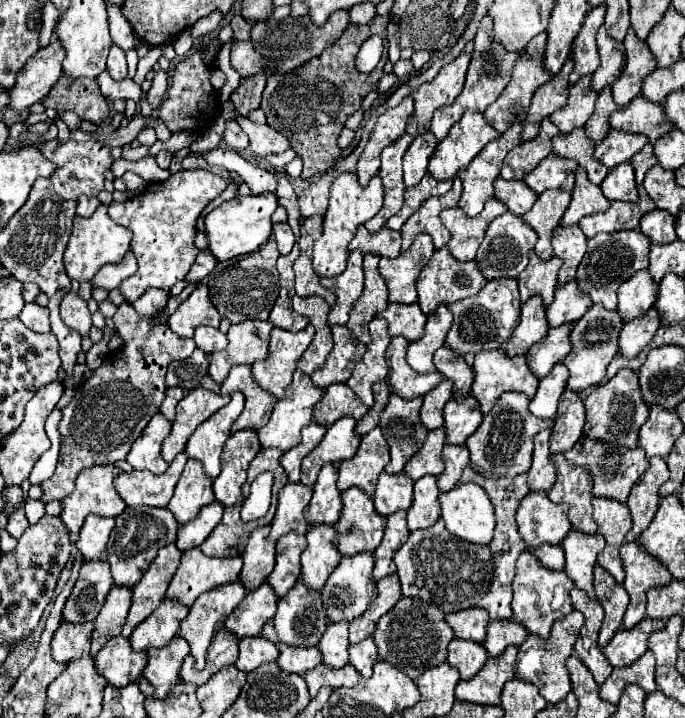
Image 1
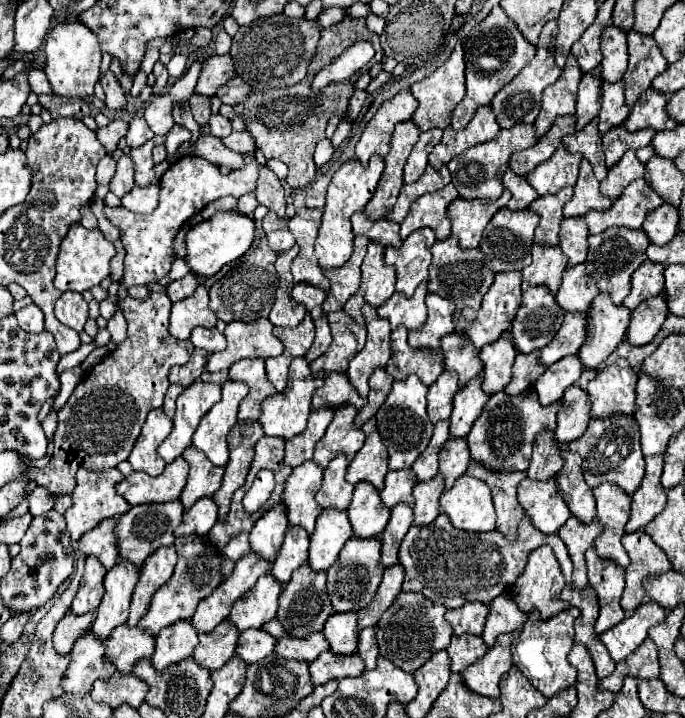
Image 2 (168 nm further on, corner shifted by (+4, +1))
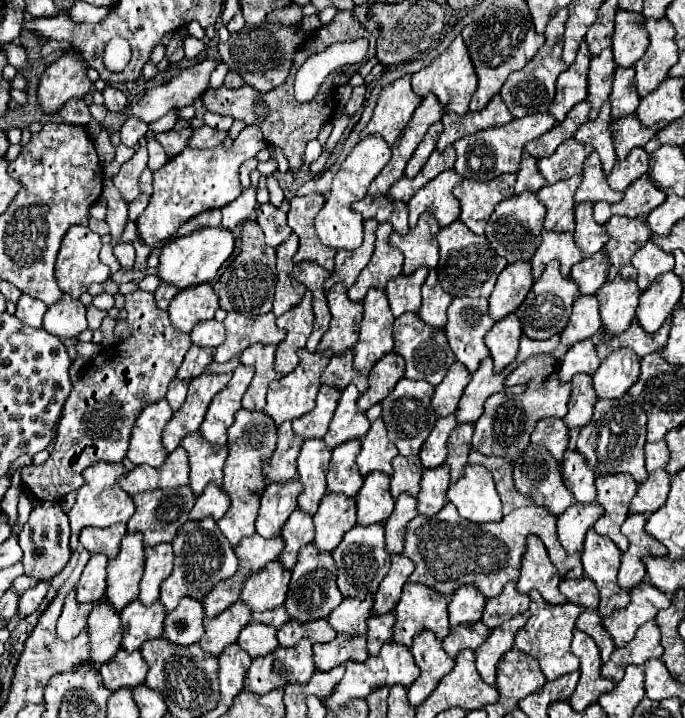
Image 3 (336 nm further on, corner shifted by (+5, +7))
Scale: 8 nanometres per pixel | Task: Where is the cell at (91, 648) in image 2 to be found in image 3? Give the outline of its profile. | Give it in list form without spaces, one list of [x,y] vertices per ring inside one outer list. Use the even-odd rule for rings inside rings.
[[[97,602],[87,618],[87,634],[89,634],[89,660],[93,664],[105,664],[109,662],[119,646],[121,646],[121,634],[119,628],[119,614],[105,602]]]

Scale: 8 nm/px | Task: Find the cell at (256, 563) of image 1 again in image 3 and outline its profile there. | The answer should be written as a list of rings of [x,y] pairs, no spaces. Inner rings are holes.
[[[291,480],[289,484],[269,484],[261,496],[255,532],[263,538],[279,536],[283,524],[297,508],[295,504],[297,496],[299,496],[299,480]]]

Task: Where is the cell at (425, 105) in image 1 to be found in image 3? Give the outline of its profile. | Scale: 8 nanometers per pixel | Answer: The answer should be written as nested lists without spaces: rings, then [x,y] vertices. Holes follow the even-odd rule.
[[[459,34],[451,42],[451,46],[441,56],[437,56],[433,60],[433,64],[429,64],[427,68],[423,68],[423,70],[419,70],[417,74],[411,76],[411,86],[413,86],[413,92],[419,94],[421,98],[425,98],[429,92],[435,94],[441,108],[443,108],[443,114],[457,114],[457,116],[467,114],[471,94],[477,88],[477,76],[475,76],[471,58],[469,58],[467,48],[465,48]]]

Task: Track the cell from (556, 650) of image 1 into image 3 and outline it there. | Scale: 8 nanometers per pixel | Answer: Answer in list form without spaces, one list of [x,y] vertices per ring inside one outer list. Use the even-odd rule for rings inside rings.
[[[535,590],[529,594],[529,598],[531,598],[531,606],[529,606],[531,618],[517,632],[517,636],[515,636],[515,648],[521,650],[523,654],[533,656],[539,662],[539,668],[545,674],[547,682],[551,682],[551,680],[555,680],[559,676],[565,676],[569,672],[579,670],[579,658],[575,658],[569,652],[569,646],[571,646],[571,636],[573,636],[575,620],[577,620],[577,616],[579,616],[579,612],[583,608],[579,608],[577,604],[571,604],[571,602],[559,604],[559,606],[547,604],[547,602],[543,602],[543,598],[539,596],[539,592],[535,592]]]

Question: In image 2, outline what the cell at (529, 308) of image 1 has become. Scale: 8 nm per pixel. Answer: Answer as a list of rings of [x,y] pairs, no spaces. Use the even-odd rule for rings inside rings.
[[[546,286],[528,288],[522,294],[522,306],[518,308],[518,314],[516,314],[514,322],[512,322],[512,340],[514,340],[516,350],[528,354],[528,352],[532,352],[536,348],[544,348],[554,338],[554,334],[560,330],[564,314],[566,312],[560,310],[554,294],[550,294],[550,290]]]

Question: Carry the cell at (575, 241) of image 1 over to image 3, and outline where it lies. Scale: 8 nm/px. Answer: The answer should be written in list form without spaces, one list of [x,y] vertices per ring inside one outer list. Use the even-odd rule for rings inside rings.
[[[583,202],[575,206],[575,244],[583,252],[583,258],[599,252],[607,242],[607,232],[593,220],[593,204]]]

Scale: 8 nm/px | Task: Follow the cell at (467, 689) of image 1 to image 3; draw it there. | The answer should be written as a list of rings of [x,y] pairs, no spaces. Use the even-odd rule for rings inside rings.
[[[529,612],[511,618],[501,628],[491,630],[491,636],[487,638],[487,642],[475,650],[475,664],[477,664],[477,672],[483,678],[483,682],[487,682],[491,686],[495,684],[497,664],[503,658],[503,654],[513,648],[515,632],[519,628],[523,628],[527,620],[529,620]]]

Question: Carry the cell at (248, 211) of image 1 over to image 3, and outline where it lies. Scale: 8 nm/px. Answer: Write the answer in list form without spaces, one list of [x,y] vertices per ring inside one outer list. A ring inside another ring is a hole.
[[[223,226],[219,228],[199,228],[189,236],[181,236],[163,246],[159,258],[159,278],[175,284],[179,288],[195,286],[199,282],[209,282],[215,278],[221,264],[233,254],[235,248],[235,234]]]

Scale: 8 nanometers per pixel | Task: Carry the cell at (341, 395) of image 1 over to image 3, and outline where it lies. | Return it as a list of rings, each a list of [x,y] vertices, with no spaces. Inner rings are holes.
[[[345,352],[343,356],[333,356],[327,368],[333,368],[337,388],[343,388],[343,386],[352,383],[361,394],[367,392],[367,388],[369,388],[368,378],[365,378],[360,372],[355,372],[353,352]]]

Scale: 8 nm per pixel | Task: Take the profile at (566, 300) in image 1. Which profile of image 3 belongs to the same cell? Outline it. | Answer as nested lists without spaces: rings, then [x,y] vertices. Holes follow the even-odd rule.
[[[597,252],[591,258],[577,262],[571,268],[569,278],[579,286],[579,294],[591,296],[603,286],[607,272],[609,272],[609,260],[603,256],[603,252]]]

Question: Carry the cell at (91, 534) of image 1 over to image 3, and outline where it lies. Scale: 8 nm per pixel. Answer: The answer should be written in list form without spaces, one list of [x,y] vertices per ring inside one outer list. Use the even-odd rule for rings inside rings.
[[[113,524],[107,528],[83,528],[79,540],[91,554],[105,554],[109,558],[115,558],[125,532],[125,524]]]

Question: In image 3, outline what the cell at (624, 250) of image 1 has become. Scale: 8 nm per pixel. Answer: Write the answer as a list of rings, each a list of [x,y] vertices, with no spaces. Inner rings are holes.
[[[613,216],[609,222],[605,222],[605,230],[609,234],[609,240],[603,250],[611,262],[607,280],[611,282],[617,276],[635,280],[637,272],[631,264],[631,256],[653,236],[649,226],[645,224],[645,218]]]

